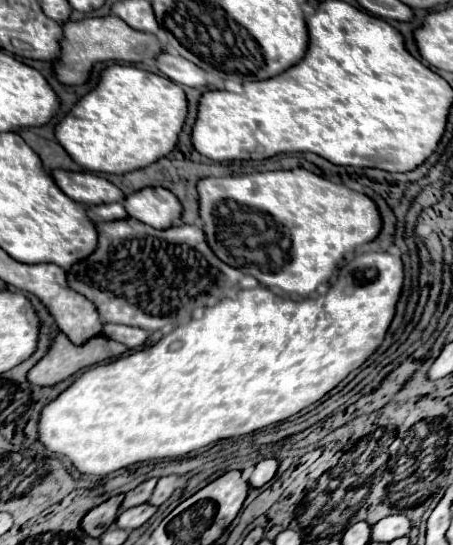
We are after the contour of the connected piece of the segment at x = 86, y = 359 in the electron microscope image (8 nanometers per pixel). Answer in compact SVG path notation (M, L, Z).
M59 333L57 339L55 339L55 345L53 345L51 351L49 351L49 355L45 355L45 357L29 371L27 379L29 379L29 383L39 385L39 387L57 385L57 383L61 383L63 379L71 377L73 373L77 373L77 371L81 371L81 369L87 369L87 367L97 365L97 363L101 363L101 361L105 361L105 359L111 359L111 357L121 357L121 355L125 355L127 351L129 351L129 349L127 349L125 345L121 345L121 343L117 343L117 341L109 339L109 337L93 337L89 343L85 343L85 345L79 347L79 345L73 345L67 335Z

